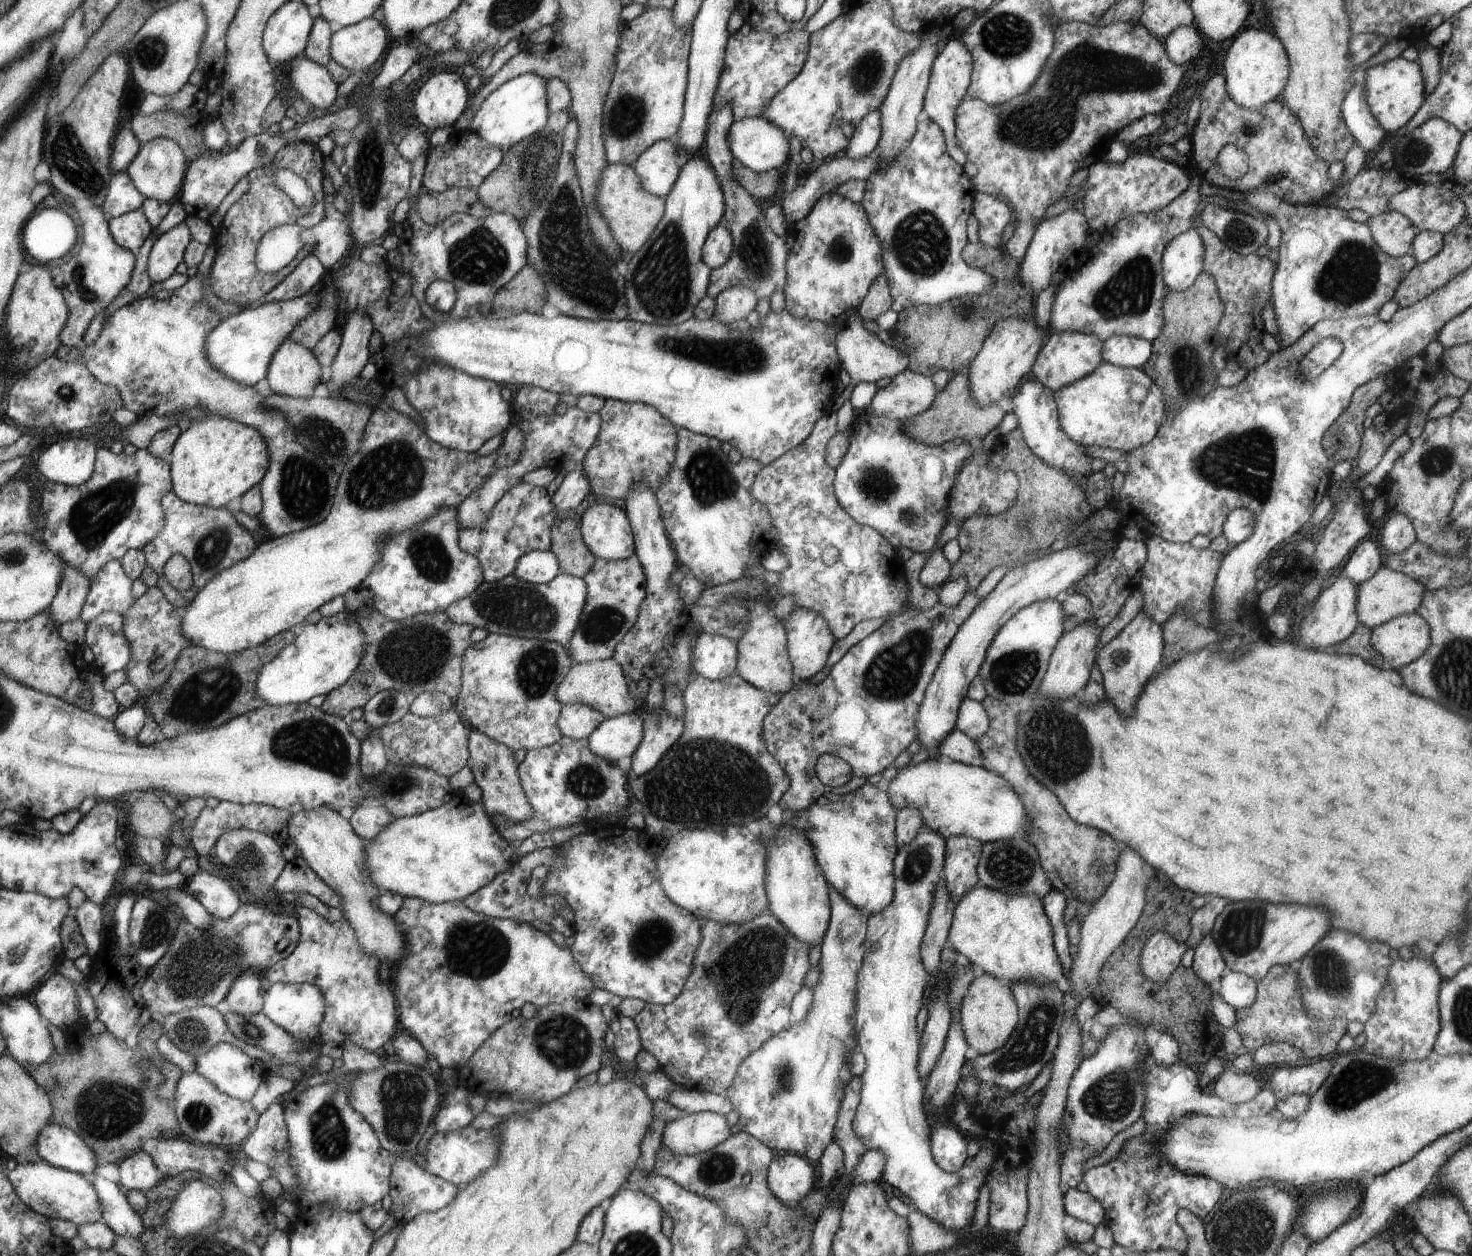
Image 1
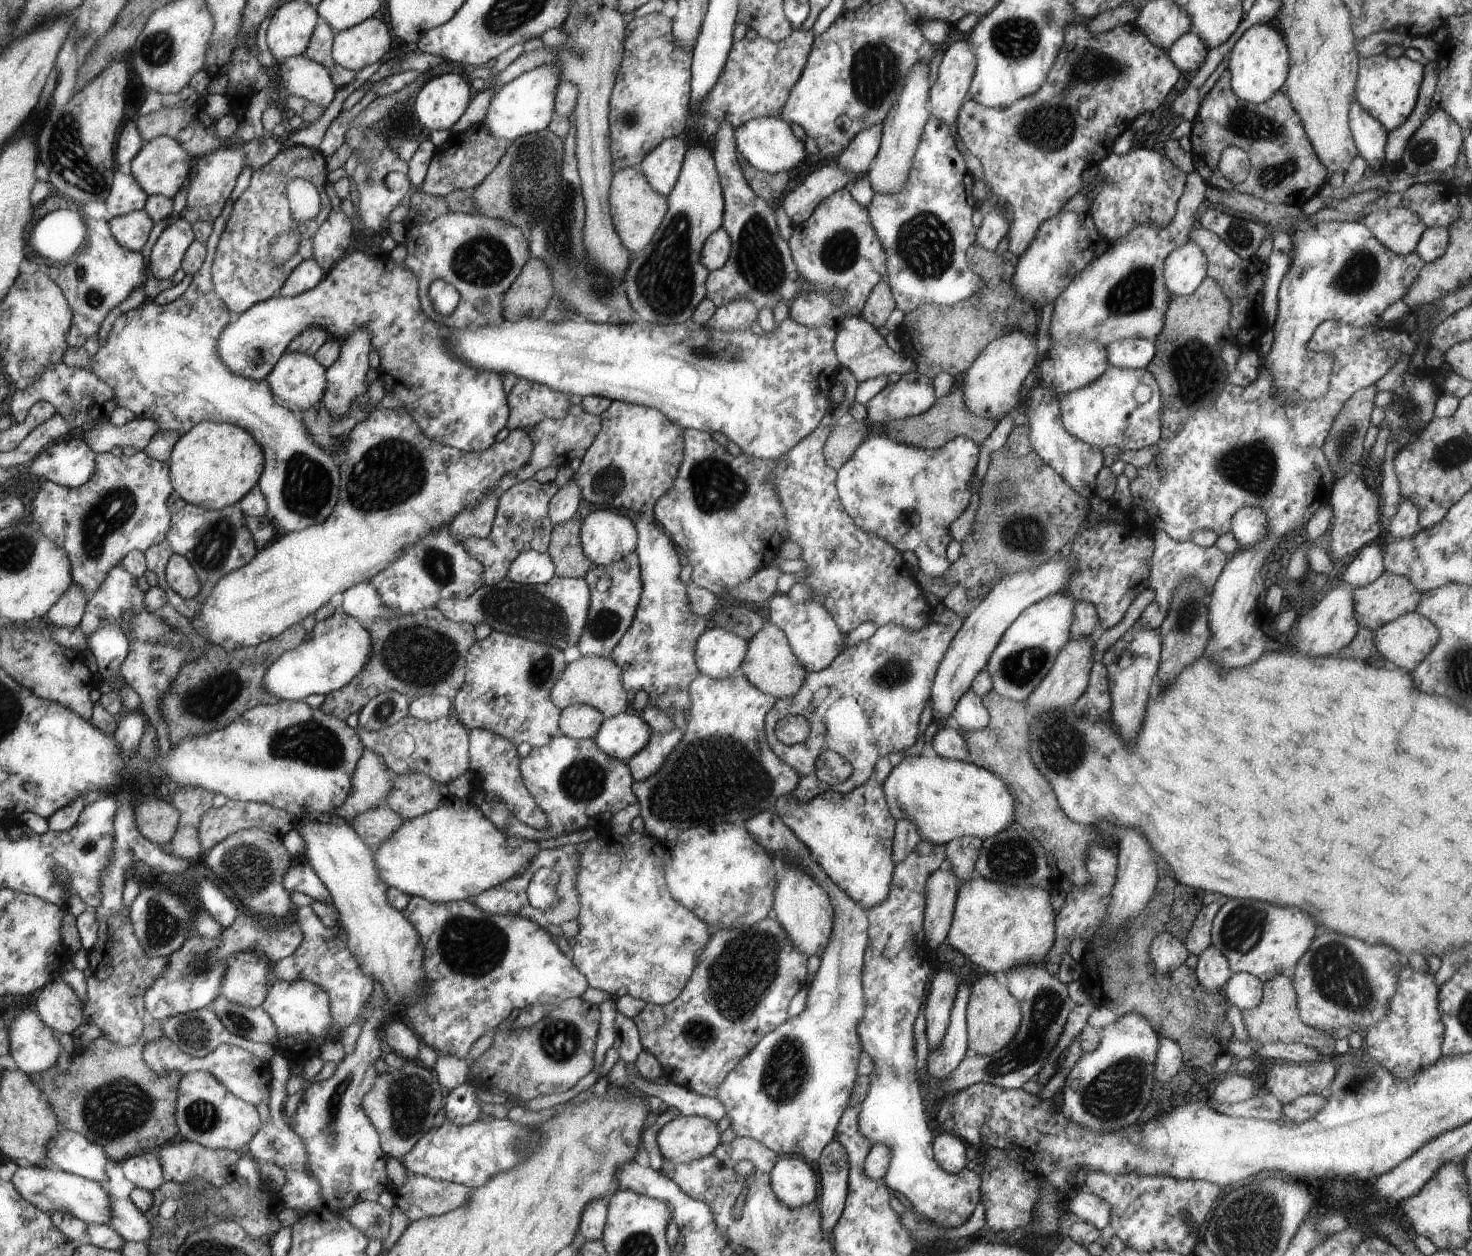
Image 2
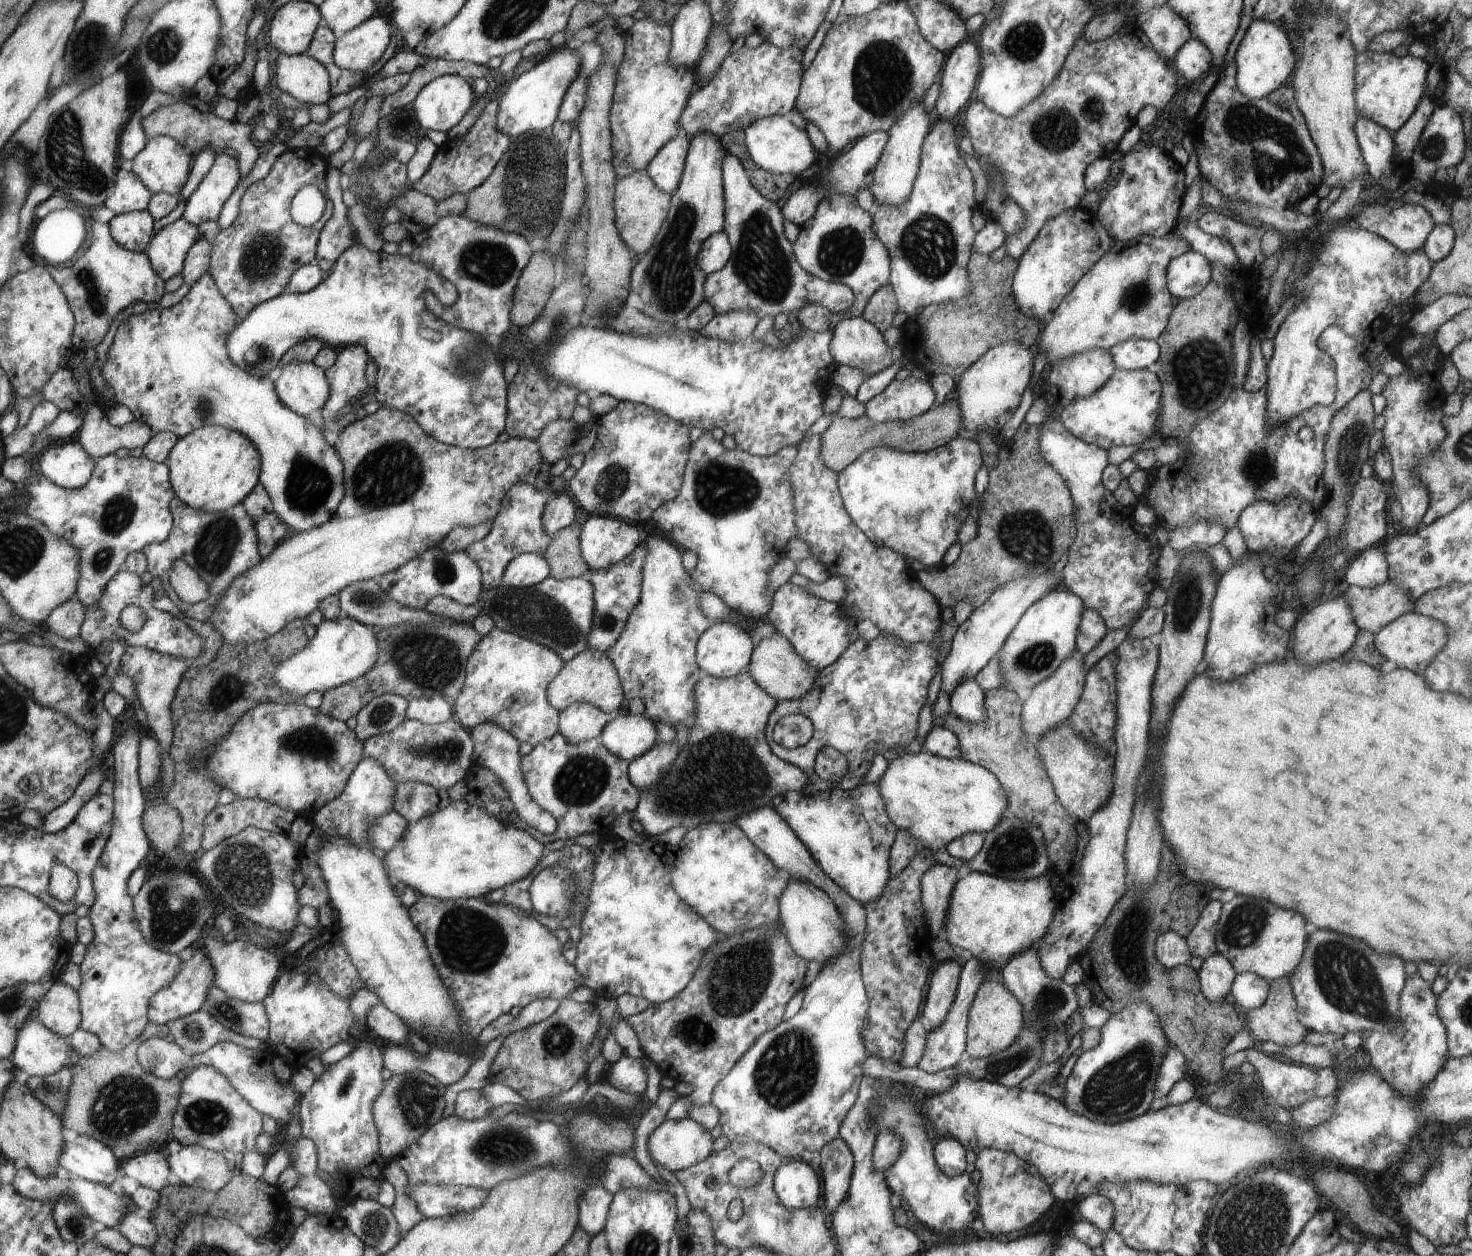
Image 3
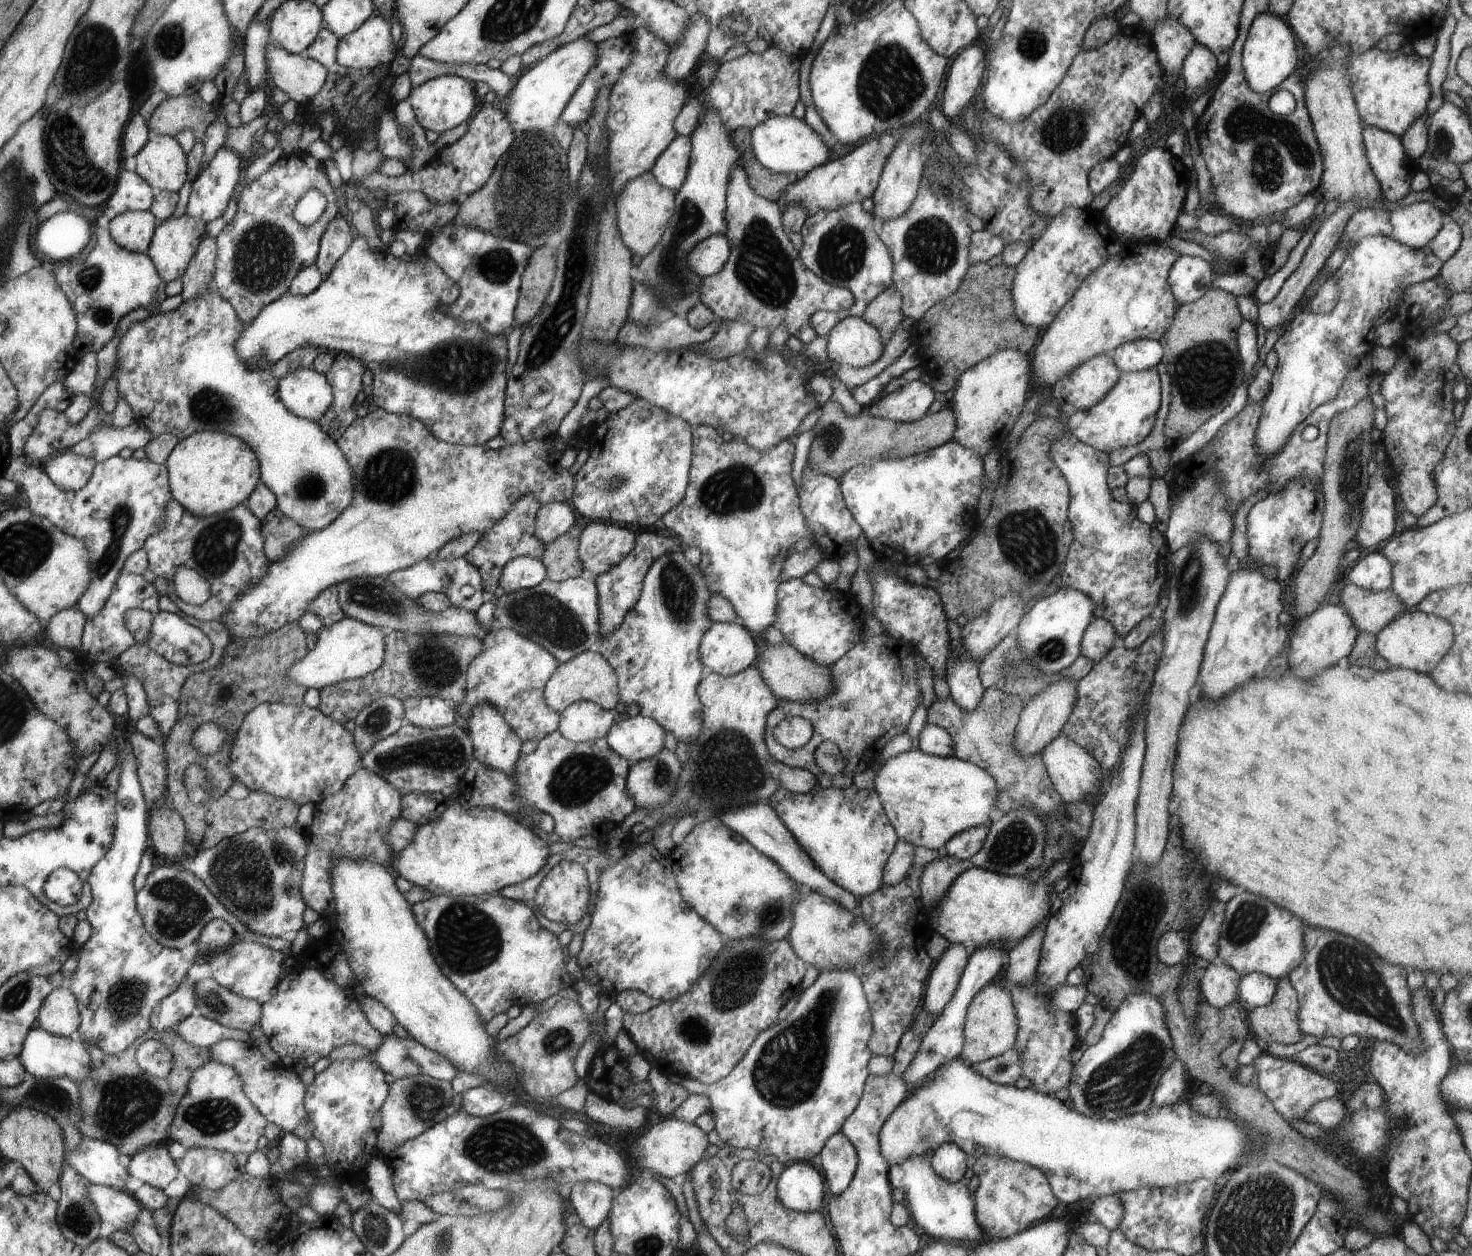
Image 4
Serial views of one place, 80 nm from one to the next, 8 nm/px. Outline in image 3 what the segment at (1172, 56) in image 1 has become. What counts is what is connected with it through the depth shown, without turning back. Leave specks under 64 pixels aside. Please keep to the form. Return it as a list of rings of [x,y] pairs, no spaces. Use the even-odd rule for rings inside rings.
[[[1190,37],[1172,60],[1172,66],[1178,74],[1193,83],[1200,81],[1208,72],[1212,72],[1212,64],[1212,53],[1196,37]]]

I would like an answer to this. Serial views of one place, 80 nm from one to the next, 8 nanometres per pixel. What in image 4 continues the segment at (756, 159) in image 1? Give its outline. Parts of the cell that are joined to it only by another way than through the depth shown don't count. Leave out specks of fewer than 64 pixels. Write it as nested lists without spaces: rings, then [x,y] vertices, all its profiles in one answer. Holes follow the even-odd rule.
[[[793,115],[768,117],[751,130],[751,145],[761,165],[777,173],[807,175],[816,167],[822,167],[830,158],[830,148],[804,119]]]

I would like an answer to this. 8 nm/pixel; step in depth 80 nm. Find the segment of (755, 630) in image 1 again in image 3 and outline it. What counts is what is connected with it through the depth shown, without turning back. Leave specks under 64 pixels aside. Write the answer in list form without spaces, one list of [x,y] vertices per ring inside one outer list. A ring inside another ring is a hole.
[[[778,632],[773,637],[755,643],[751,664],[747,670],[766,692],[781,701],[802,699],[815,686],[820,672],[795,651],[794,645],[787,637]]]

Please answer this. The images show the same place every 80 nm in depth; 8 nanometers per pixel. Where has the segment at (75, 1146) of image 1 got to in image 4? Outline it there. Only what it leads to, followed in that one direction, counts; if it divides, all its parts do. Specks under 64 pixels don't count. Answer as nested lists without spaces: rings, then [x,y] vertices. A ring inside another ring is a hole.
[[[85,1137],[79,1147],[67,1156],[67,1163],[90,1185],[104,1185],[122,1191],[130,1172],[126,1166],[122,1166],[120,1154],[119,1148],[112,1143]]]

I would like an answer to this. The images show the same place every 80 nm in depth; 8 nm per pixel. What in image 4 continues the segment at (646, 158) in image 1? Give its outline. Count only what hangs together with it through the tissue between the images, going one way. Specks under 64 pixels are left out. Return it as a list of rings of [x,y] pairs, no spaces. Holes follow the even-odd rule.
[[[677,134],[650,171],[661,185],[677,191],[687,179],[690,164],[691,137]]]

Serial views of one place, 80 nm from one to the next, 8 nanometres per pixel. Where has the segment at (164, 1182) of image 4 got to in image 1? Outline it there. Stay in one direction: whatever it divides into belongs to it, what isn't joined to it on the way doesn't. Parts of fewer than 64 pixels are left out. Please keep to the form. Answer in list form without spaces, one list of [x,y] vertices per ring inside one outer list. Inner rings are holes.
[[[142,1150],[128,1155],[118,1165],[121,1183],[128,1191],[134,1189],[146,1192],[162,1179],[153,1156]]]

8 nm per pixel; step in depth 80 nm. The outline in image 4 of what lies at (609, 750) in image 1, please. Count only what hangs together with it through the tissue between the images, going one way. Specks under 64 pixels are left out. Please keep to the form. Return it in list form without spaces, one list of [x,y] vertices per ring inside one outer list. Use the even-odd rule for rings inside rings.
[[[621,716],[605,736],[607,743],[632,764],[648,760],[664,749],[666,729],[653,718]]]

